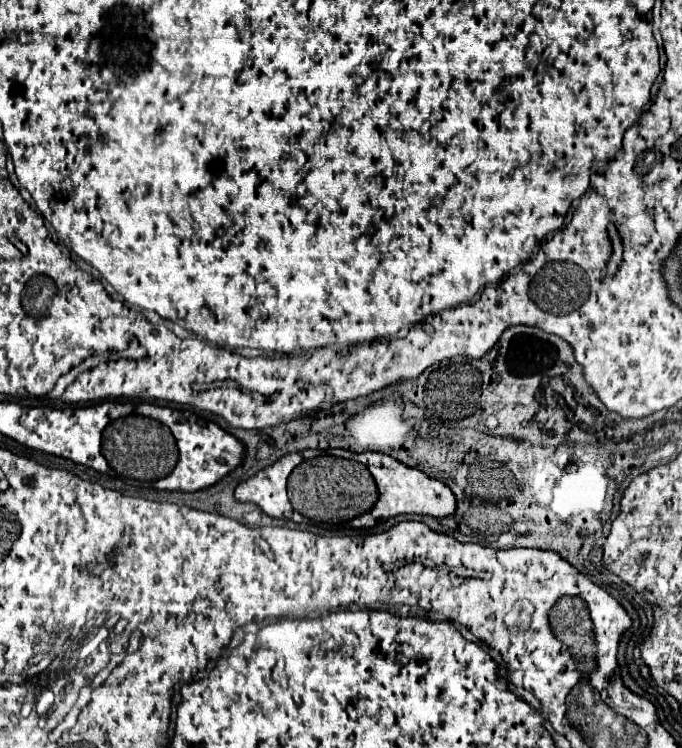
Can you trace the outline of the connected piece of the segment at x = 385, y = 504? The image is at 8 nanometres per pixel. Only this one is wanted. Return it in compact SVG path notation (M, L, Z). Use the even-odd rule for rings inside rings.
M380 453L380 471L376 471L376 479L380 479L380 483L376 483L376 487L380 487L380 511L404 511L432 517L448 517L456 511L456 499L446 483L432 479L390 455Z

